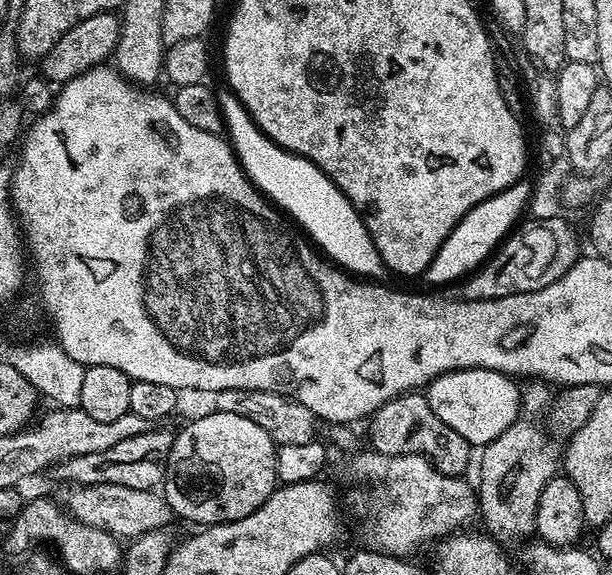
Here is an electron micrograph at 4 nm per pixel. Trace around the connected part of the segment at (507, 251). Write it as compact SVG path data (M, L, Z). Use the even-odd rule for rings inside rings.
M545 217L542 221L518 224L501 241L496 252L460 282L460 300L494 301L512 293L539 291L567 275L582 253L576 231L561 217Z

